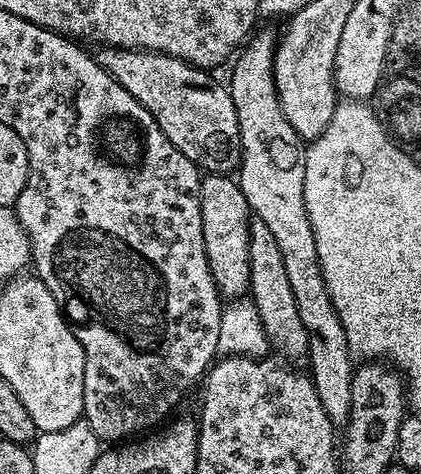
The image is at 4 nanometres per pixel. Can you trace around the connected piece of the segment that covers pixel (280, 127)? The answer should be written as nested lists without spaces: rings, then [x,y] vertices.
[[[259,32],[244,45],[243,51],[236,57],[237,65],[227,79],[241,139],[239,183],[243,198],[247,198],[250,213],[270,227],[283,253],[283,267],[287,270],[287,279],[291,281],[291,290],[295,293],[299,318],[303,318],[303,326],[307,326],[309,335],[308,375],[313,378],[319,402],[323,402],[323,410],[327,410],[327,418],[331,418],[334,429],[343,430],[349,425],[351,414],[355,357],[349,351],[347,334],[343,334],[343,322],[339,320],[327,290],[319,262],[319,250],[315,250],[315,230],[311,230],[311,218],[307,218],[307,206],[303,198],[307,144],[295,126],[287,122],[275,86],[273,56],[277,53],[278,37],[269,32]]]

